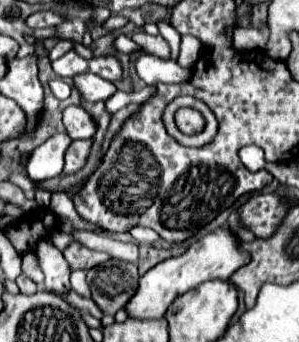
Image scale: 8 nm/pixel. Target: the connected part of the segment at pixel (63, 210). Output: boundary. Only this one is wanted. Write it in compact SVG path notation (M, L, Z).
M54 193L54 195L52 195L52 203L50 203L50 207L54 207L54 213L56 213L56 215L60 215L60 217L68 217L68 219L74 223L76 229L84 229L84 231L100 229L98 225L92 225L92 223L84 221L84 219L76 213L72 199L70 199L68 195L64 195L64 193Z

